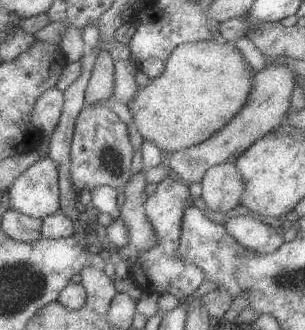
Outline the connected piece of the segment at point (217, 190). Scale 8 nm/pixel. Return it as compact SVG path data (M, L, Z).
M233 163L211 166L200 182L200 198L206 208L223 214L240 204L245 191L243 179Z

